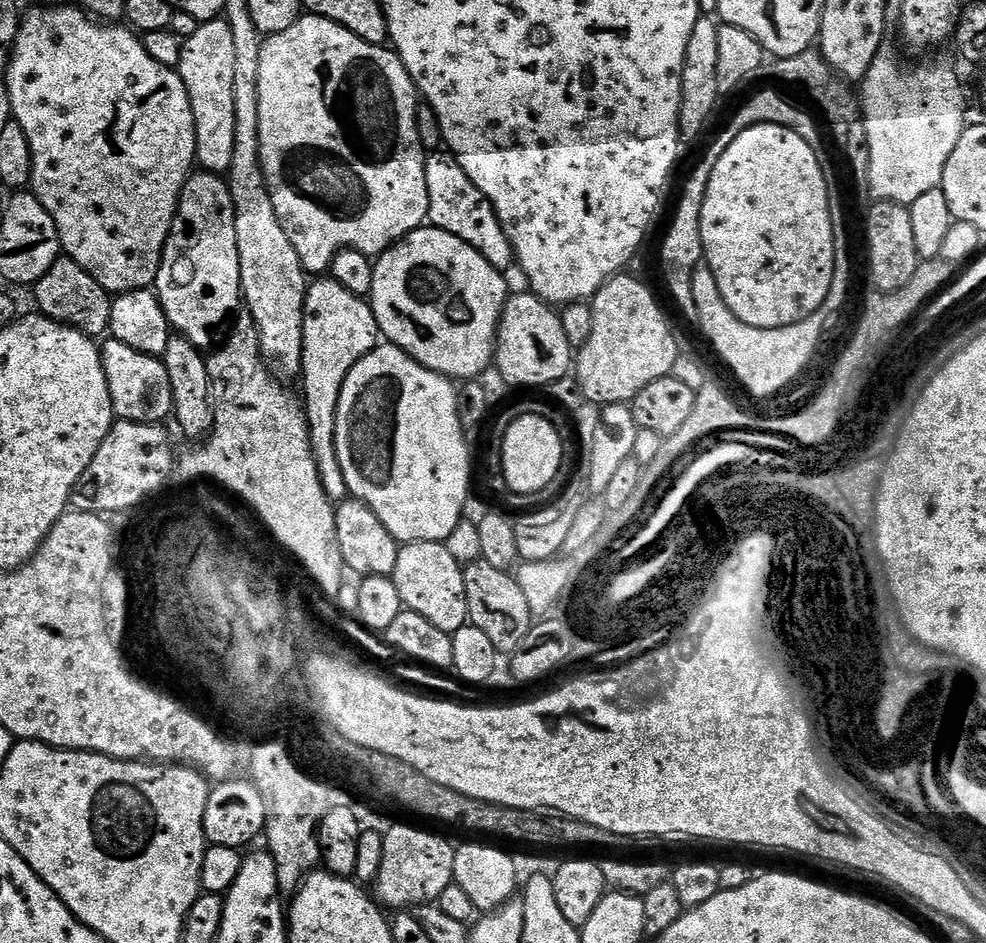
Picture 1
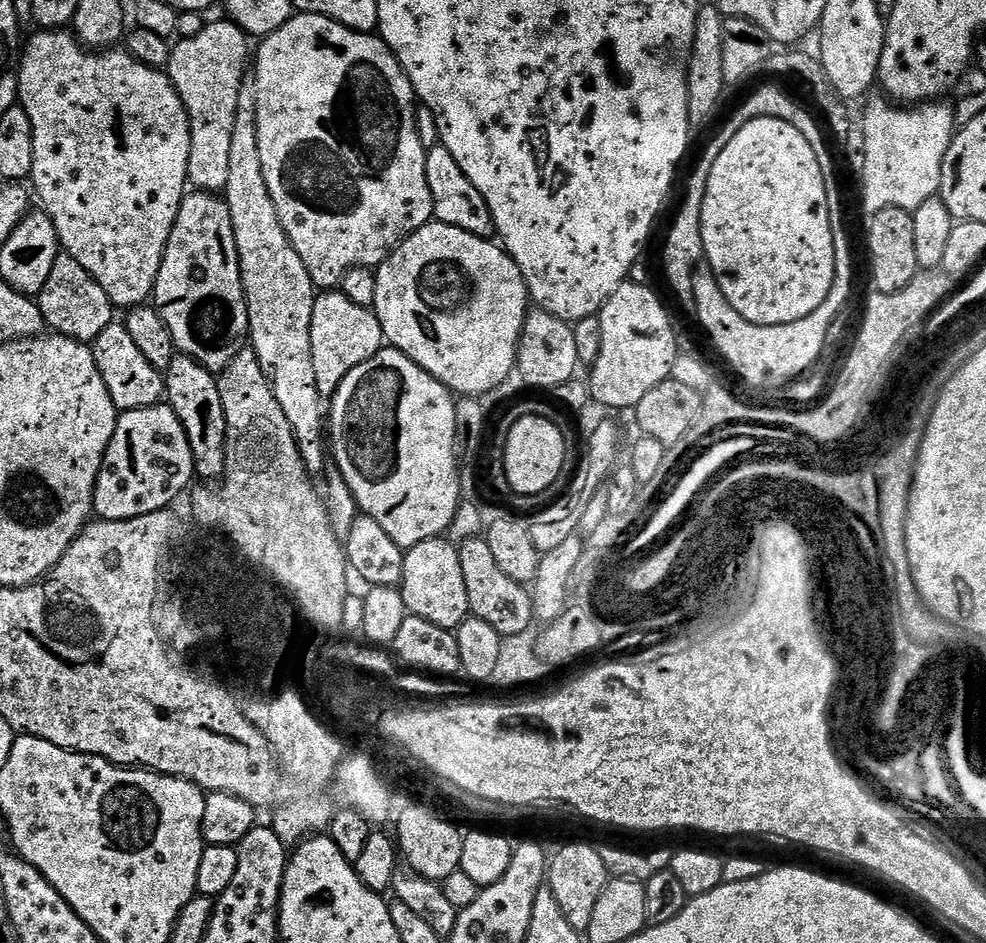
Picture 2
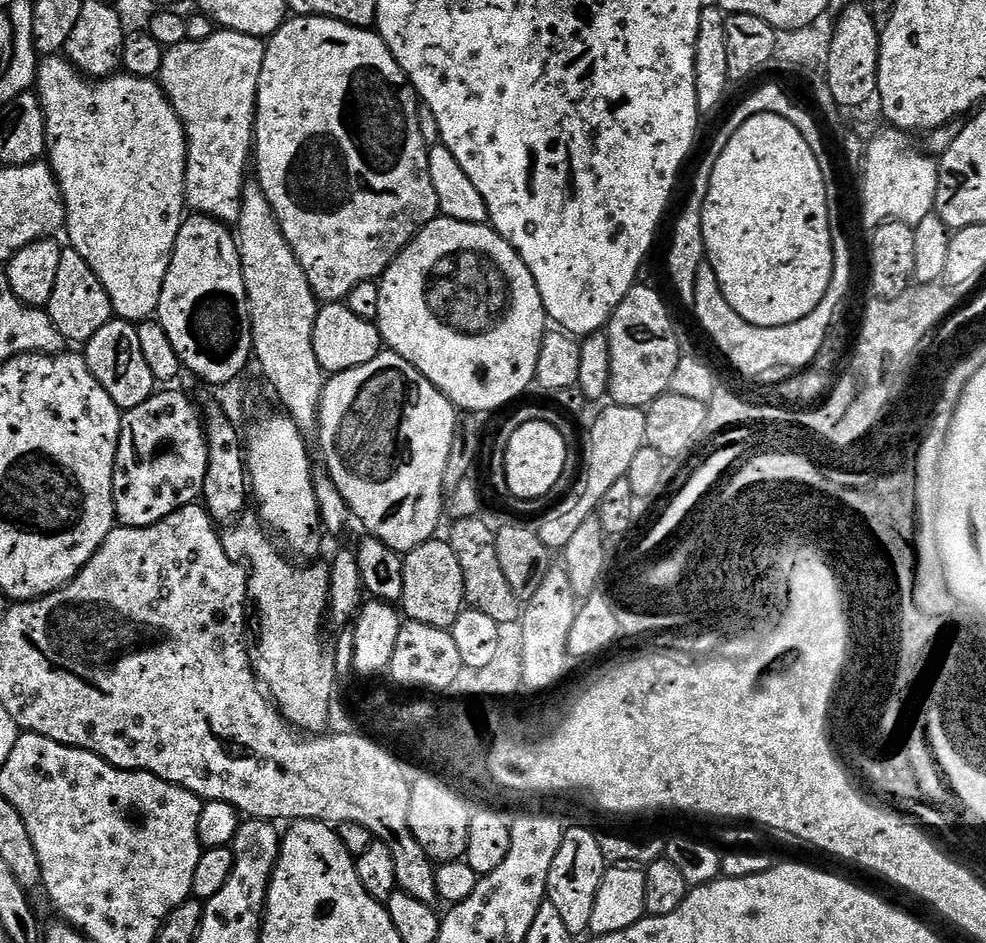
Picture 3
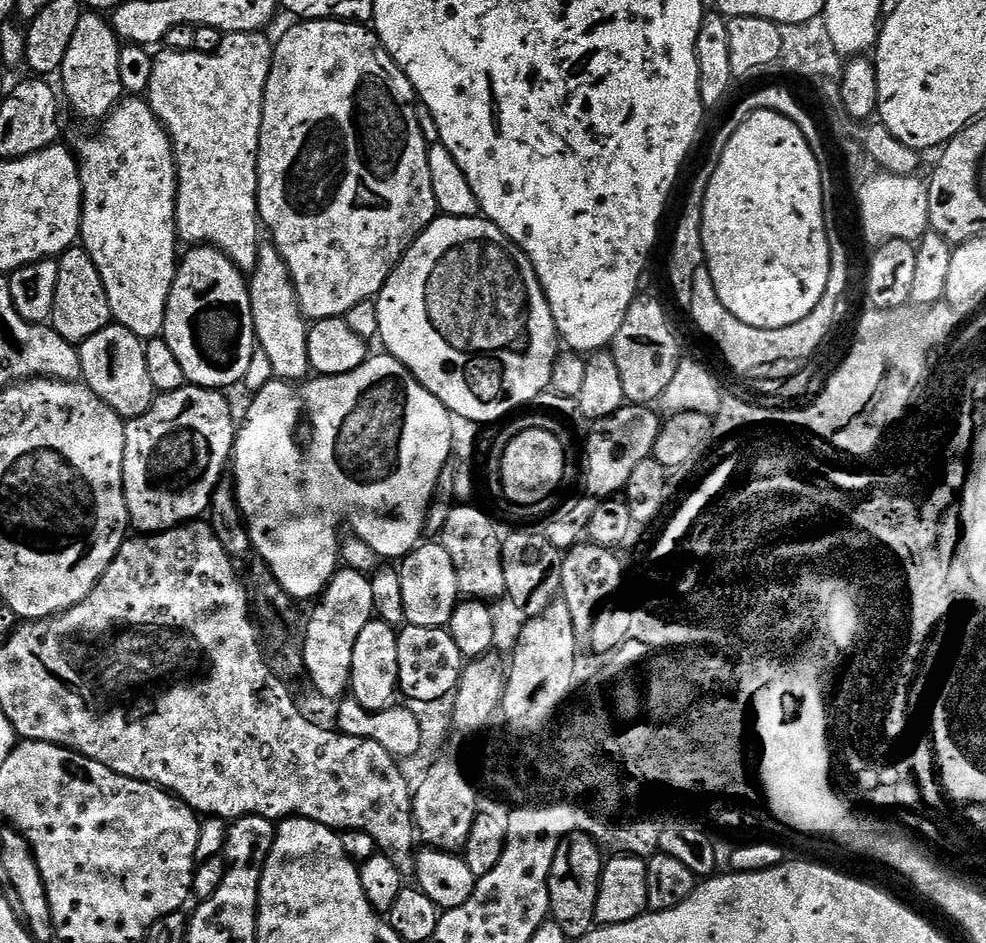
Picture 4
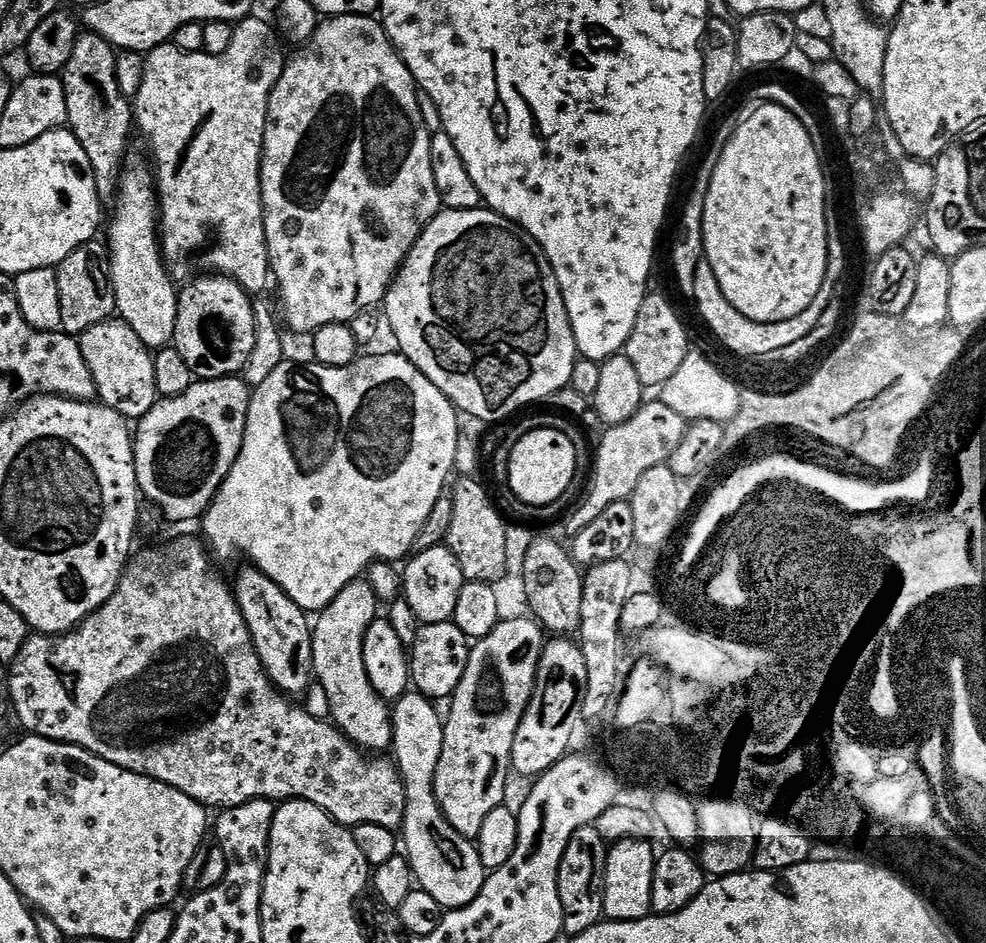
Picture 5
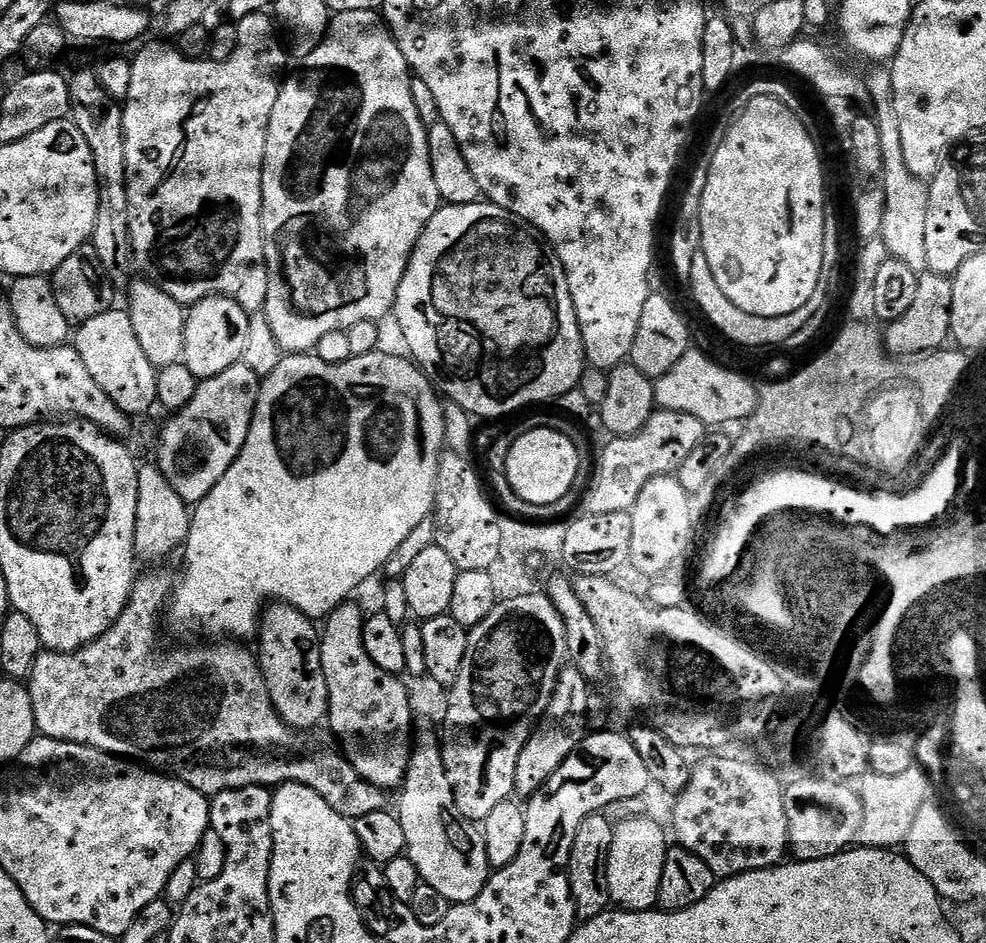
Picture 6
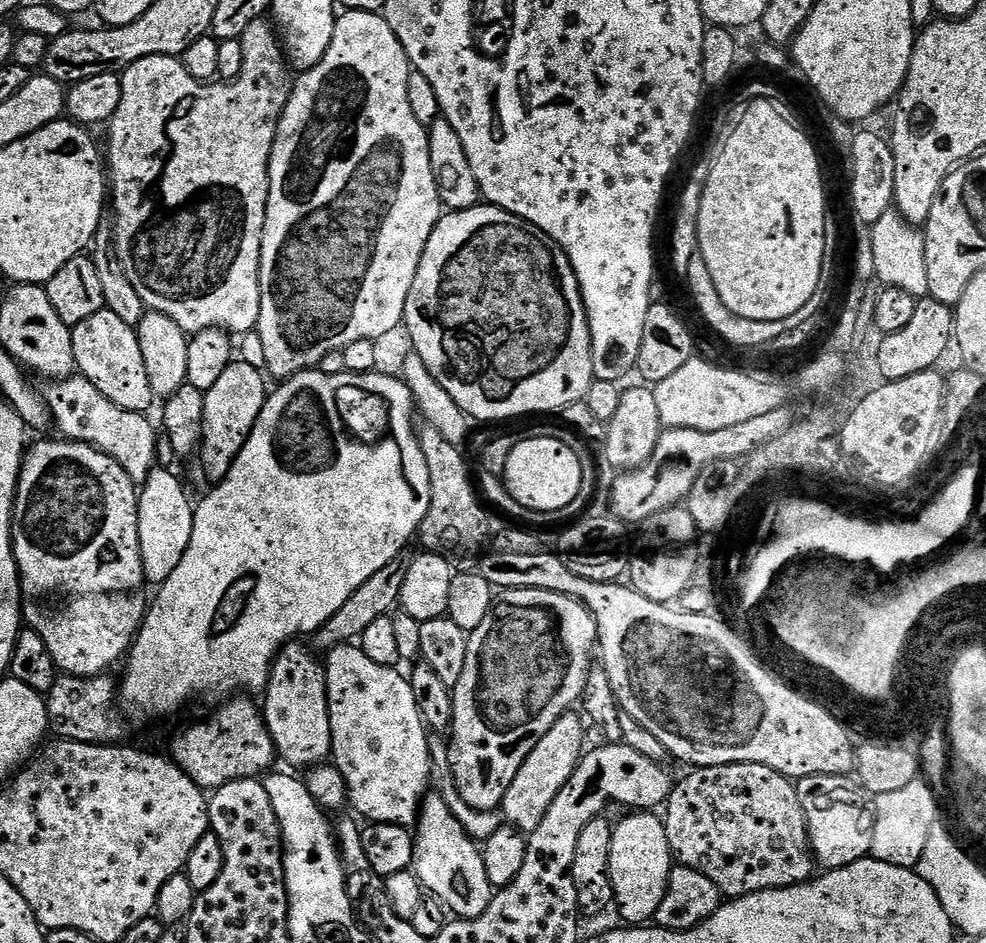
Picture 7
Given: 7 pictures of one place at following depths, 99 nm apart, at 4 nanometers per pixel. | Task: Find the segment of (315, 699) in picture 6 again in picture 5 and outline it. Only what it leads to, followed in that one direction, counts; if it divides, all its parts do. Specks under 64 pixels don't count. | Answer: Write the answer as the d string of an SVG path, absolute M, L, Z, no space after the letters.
M255 566L240 568L234 580L236 605L242 610L242 618L250 630L254 650L262 662L264 672L272 679L272 685L289 697L296 698L314 680L312 670L312 630L309 613L298 607L285 594L282 586Z

